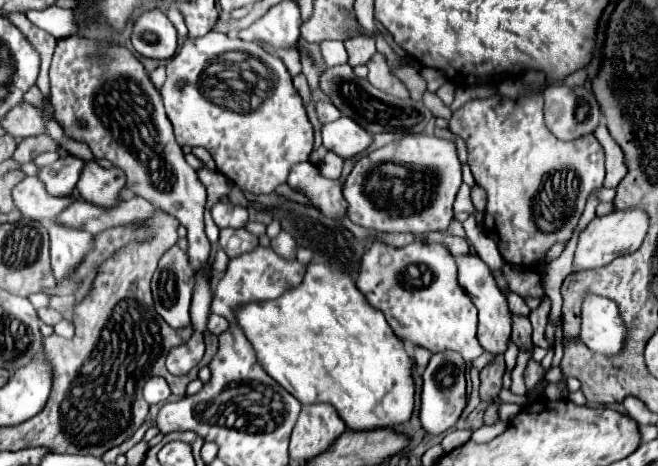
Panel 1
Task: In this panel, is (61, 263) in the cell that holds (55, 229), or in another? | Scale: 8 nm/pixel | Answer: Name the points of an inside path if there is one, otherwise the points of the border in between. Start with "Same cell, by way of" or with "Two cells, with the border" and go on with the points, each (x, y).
Same cell, by way of (64, 261)

